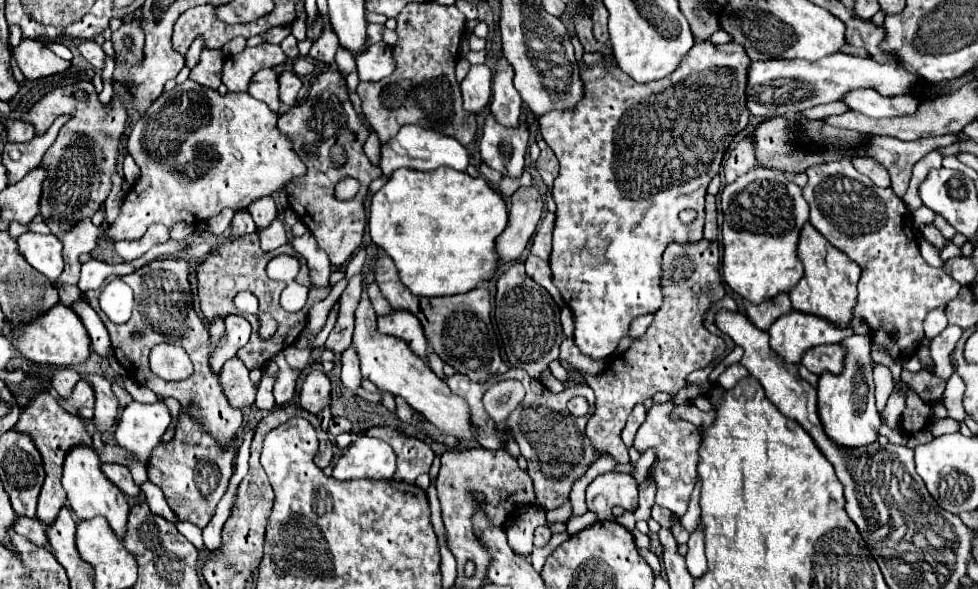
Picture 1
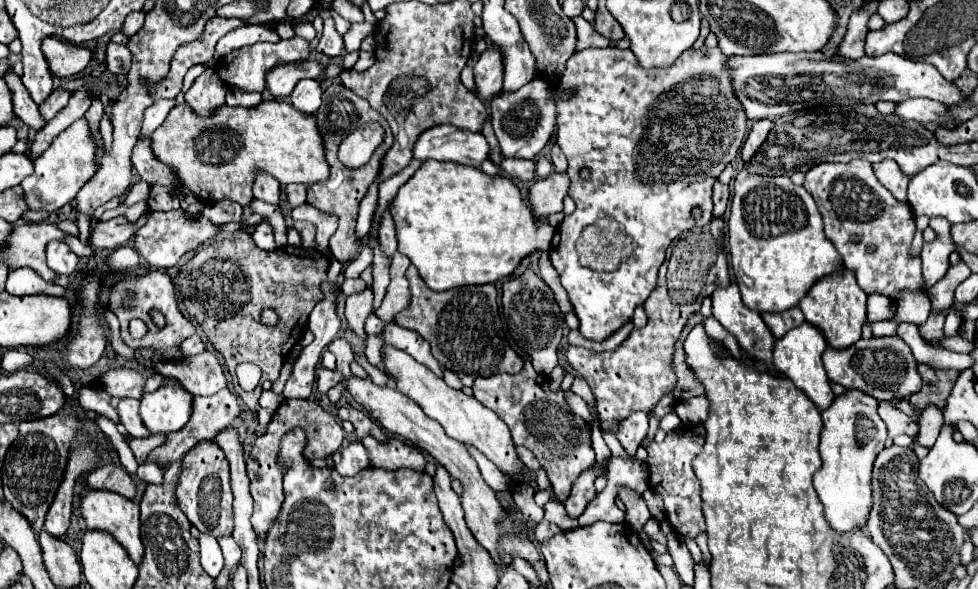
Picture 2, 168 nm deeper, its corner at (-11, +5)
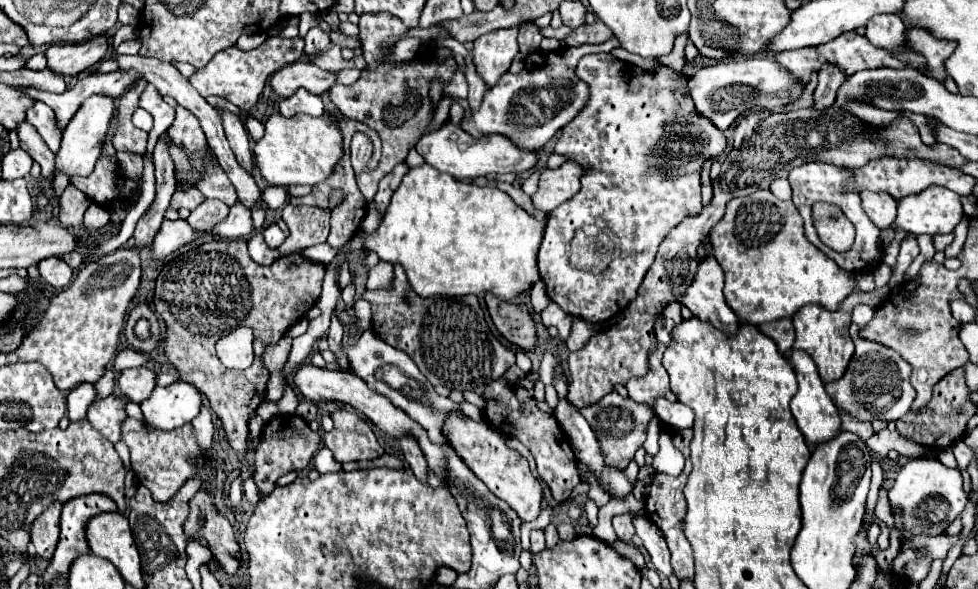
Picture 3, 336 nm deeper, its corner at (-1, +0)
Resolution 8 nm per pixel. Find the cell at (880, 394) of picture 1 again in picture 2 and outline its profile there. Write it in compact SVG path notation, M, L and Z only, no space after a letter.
M880 404L878 414L884 420L890 438L894 438L898 434L908 434L908 436L918 434L918 422L912 420L910 416L906 416L904 412L900 412L898 408L894 408L892 404Z

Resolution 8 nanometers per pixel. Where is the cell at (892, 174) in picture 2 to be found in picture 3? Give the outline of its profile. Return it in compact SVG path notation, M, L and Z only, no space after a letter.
M862 191L862 207L866 215L880 227L886 229L896 219L896 201L890 197L890 193L874 193L874 191Z

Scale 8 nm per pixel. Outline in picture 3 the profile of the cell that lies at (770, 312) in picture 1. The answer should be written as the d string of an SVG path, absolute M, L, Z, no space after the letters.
M778 319L778 321L770 321L758 327L764 335L768 335L776 345L778 351L784 355L786 351L792 349L794 345L794 327L792 327L792 319Z

